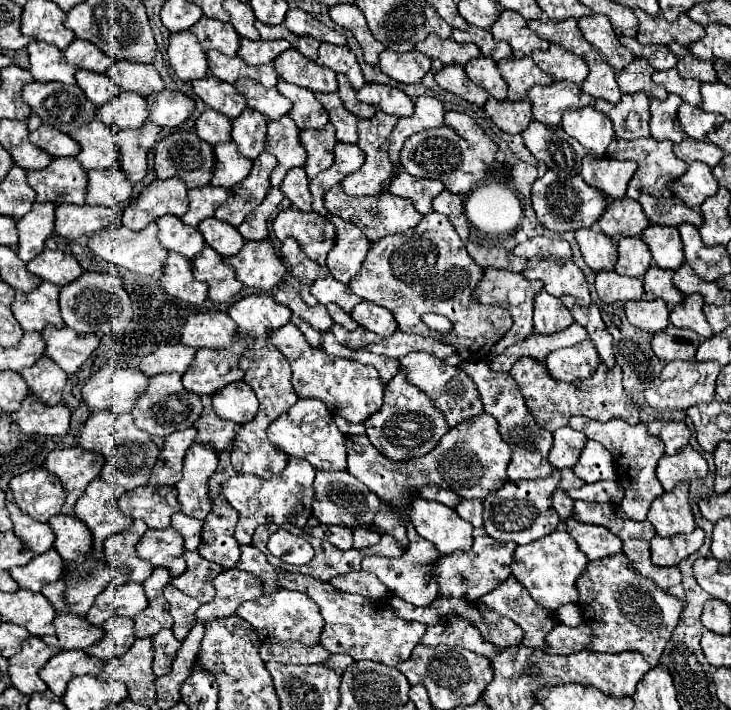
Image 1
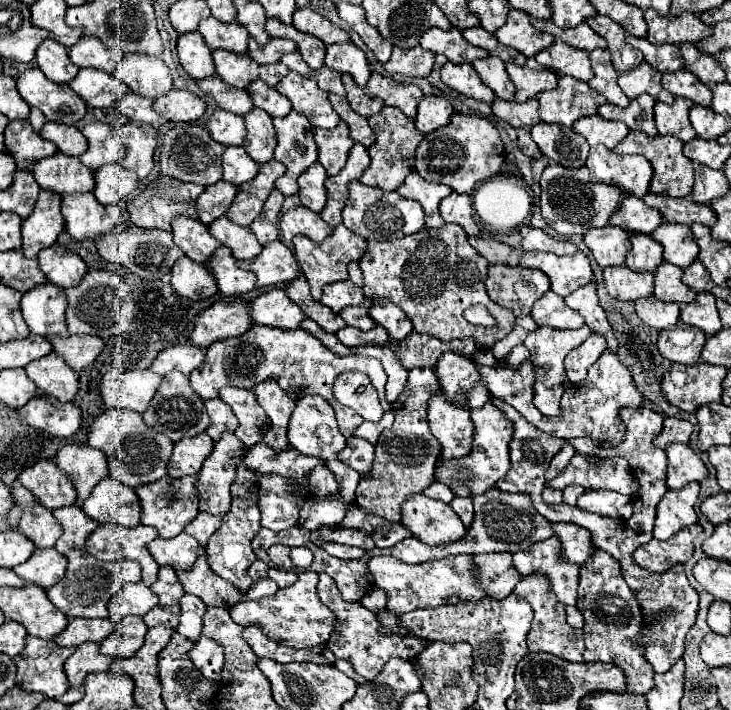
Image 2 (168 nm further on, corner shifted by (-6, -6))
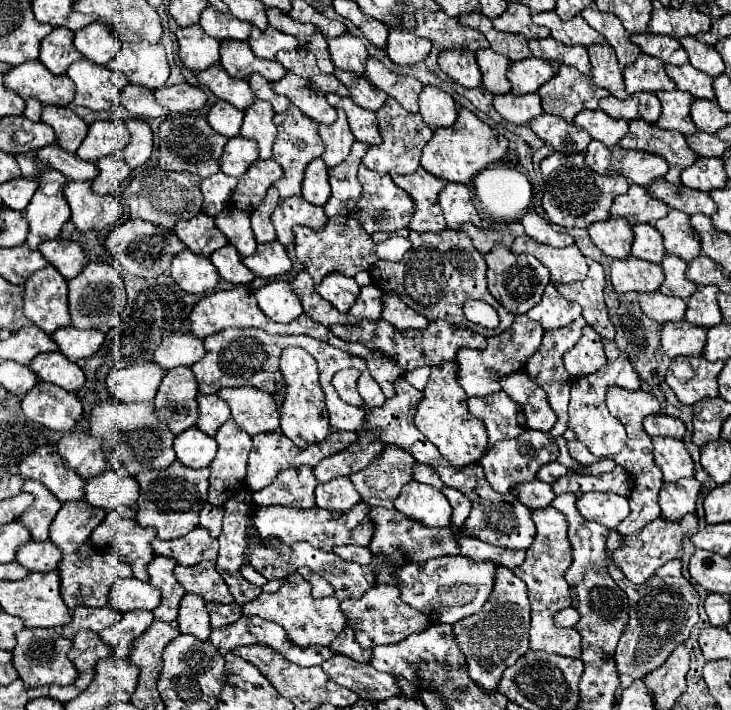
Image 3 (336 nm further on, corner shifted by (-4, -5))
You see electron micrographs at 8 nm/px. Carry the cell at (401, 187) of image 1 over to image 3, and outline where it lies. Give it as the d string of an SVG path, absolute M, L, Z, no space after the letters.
M418 168L412 174L392 174L392 180L410 194L414 202L414 214L408 224L414 232L442 232L446 220L438 204L438 192L448 184L442 178Z

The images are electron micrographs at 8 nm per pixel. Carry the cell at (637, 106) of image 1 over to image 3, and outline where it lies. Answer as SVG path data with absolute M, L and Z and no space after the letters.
M636 92L628 100L618 100L614 96L600 100L600 110L612 118L634 120L642 118L646 122L656 122L660 116L660 100L652 92Z

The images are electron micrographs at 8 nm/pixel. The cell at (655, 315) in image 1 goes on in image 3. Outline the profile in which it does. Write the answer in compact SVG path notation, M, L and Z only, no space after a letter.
M660 290L640 294L640 306L644 314L660 324L678 322L686 314L686 302L674 296L664 296Z

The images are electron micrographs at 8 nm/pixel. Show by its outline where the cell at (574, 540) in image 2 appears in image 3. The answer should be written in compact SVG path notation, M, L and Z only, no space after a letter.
M548 508L532 510L532 520L536 524L536 538L532 546L526 550L526 560L514 570L518 578L522 578L528 586L528 598L532 604L532 622L530 622L530 650L544 650L558 656L580 658L580 634L574 628L560 628L554 624L554 614L568 606L570 590L564 582L564 574L572 564L572 548L568 546L568 522L564 516Z

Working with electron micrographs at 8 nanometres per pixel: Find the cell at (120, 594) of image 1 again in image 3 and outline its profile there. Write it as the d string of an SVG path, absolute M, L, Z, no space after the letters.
M118 578L110 588L110 606L120 612L130 612L136 608L154 610L160 600L162 598L158 588L136 578Z

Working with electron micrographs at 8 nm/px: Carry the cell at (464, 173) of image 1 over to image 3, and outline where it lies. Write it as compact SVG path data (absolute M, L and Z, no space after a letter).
M460 108L460 116L458 116L456 124L450 128L438 128L434 132L432 140L424 146L422 168L448 182L470 184L472 178L480 170L490 166L492 162L500 160L506 154L506 150L508 150L508 140L502 134L498 134L494 128L490 128L486 122L482 122L468 108Z

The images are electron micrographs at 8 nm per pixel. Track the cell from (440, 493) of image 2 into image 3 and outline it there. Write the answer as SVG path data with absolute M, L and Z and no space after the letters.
M416 462L416 466L412 468L412 478L414 478L416 482L430 484L430 486L434 486L434 488L438 488L438 490L444 488L444 482L438 478L438 472L432 470L432 466L428 466L428 464Z

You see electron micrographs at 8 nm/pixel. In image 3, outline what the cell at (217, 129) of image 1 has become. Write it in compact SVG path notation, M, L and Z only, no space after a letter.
M218 100L212 108L210 108L210 112L208 112L208 122L210 122L210 126L218 132L218 134L222 134L222 136L226 136L226 138L232 138L232 136L236 136L238 132L240 132L240 126L242 126L242 112L240 110L236 110L232 104L228 104L226 100Z

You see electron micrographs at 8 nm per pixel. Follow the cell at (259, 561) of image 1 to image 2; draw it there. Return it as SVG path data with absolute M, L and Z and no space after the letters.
M258 559L254 565L250 565L250 569L248 569L248 575L250 575L253 581L256 581L262 577L266 577L268 570L268 565L266 565L262 559Z

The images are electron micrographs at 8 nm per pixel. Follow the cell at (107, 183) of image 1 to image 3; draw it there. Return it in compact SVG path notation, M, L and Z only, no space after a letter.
M120 150L104 158L98 158L94 164L100 170L100 174L92 182L92 190L96 194L118 194L126 186L130 178L130 168L124 162Z

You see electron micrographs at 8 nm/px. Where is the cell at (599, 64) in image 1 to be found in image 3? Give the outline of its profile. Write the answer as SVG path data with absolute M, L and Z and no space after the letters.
M592 44L588 46L590 62L592 62L592 80L596 86L606 88L612 96L624 100L628 98L624 88L624 76L618 66L616 54L610 44Z

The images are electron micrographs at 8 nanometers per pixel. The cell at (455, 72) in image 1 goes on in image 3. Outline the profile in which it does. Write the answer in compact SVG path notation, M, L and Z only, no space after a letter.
M442 50L438 66L464 88L478 88L482 84L482 74L472 50Z

